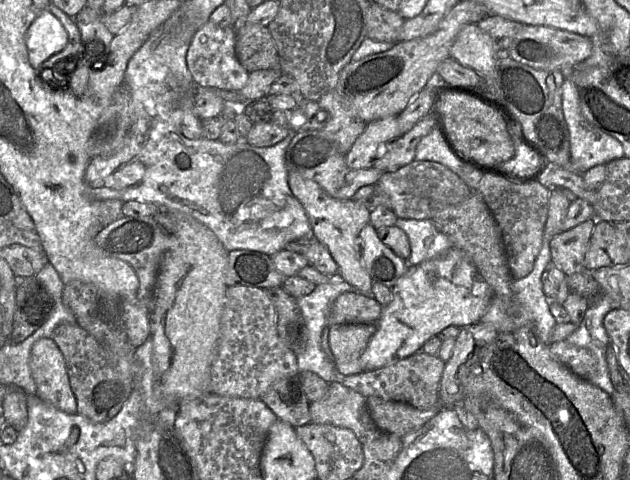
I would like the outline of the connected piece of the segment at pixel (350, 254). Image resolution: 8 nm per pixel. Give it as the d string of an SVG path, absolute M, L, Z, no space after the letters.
M288 172L288 185L308 216L313 236L328 248L337 263L338 278L351 284L357 292L371 295L373 280L363 266L359 236L361 229L370 223L371 211L353 199L341 200L331 197L316 182L294 172Z

